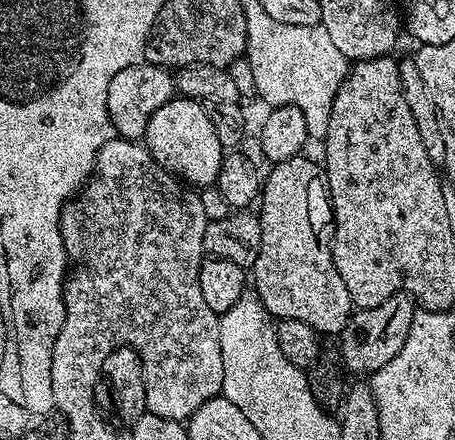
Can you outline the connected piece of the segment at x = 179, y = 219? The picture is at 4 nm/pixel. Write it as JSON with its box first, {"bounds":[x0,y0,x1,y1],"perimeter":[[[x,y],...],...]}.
{"bounds":[50,138,224,422],"perimeter":[[[115,138],[100,149],[88,187],[81,195],[71,199],[63,206],[62,217],[60,218],[60,234],[66,247],[67,257],[72,261],[66,287],[62,289],[64,310],[66,311],[64,326],[60,326],[60,334],[54,343],[52,370],[50,371],[54,408],[61,415],[70,418],[73,417],[73,412],[85,410],[86,399],[89,396],[91,399],[95,395],[100,383],[104,358],[108,358],[108,354],[112,354],[112,350],[119,347],[123,342],[133,348],[142,359],[144,386],[146,387],[146,411],[156,414],[160,418],[185,422],[189,420],[199,406],[221,393],[222,379],[224,378],[224,358],[220,354],[220,330],[218,329],[220,316],[219,313],[208,310],[208,302],[204,302],[204,294],[200,294],[200,282],[198,281],[198,271],[204,259],[202,243],[204,242],[204,230],[207,223],[204,206],[200,206],[198,192],[187,187],[174,173],[161,168],[152,158],[150,151],[141,143]]]}

